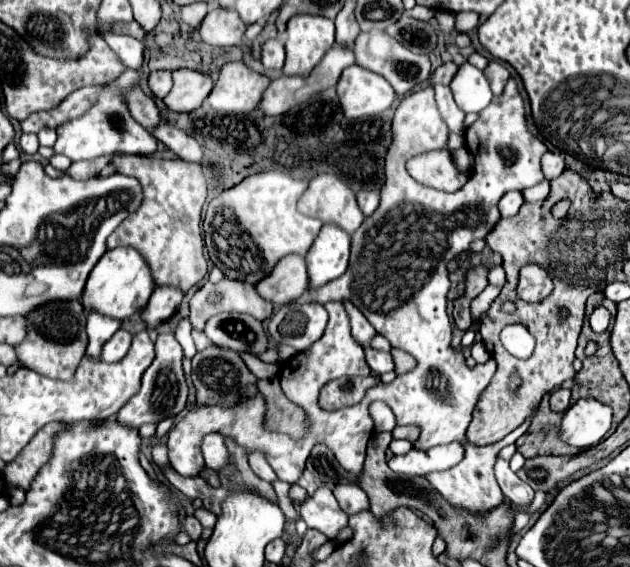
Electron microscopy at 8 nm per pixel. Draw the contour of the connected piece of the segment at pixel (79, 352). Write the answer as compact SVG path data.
M54 300L38 306L36 310L28 312L26 316L26 340L16 344L18 360L38 374L70 380L74 376L76 366L80 364L82 356L86 354L86 308L80 300Z

